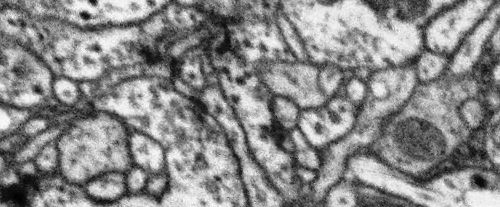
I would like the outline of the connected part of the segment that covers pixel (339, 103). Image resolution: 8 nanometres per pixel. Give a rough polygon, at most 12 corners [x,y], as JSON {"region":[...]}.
{"region":[[336,95],[302,110],[297,128],[322,152],[355,126],[359,109]]}

